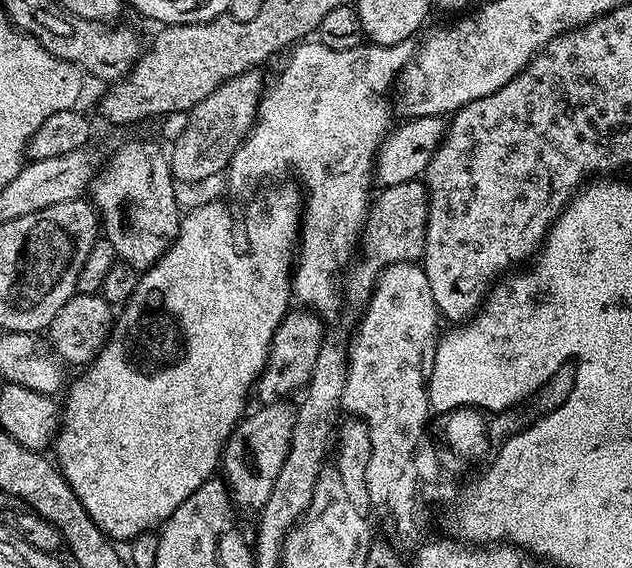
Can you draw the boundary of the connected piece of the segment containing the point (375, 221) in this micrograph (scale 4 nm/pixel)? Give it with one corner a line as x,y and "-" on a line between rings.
425,180
387,185
381,192
373,200
370,212
366,214
366,223
360,230
360,256
345,270
340,281
340,293
345,304
347,301
350,305
364,307
370,302
383,269
396,263
418,263
422,260
426,220
430,210
430,193

